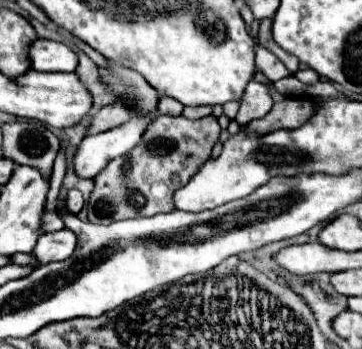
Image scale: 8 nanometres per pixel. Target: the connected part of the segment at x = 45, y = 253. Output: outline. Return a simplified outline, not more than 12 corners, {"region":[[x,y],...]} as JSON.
{"region":[[70,229],[38,237],[32,251],[36,263],[64,261],[76,247]]}

